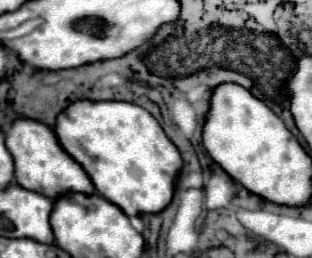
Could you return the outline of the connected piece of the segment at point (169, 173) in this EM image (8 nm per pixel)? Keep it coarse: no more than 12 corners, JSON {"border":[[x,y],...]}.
{"border":[[79,99],[61,147],[125,215],[169,205],[181,155],[143,107]]}

